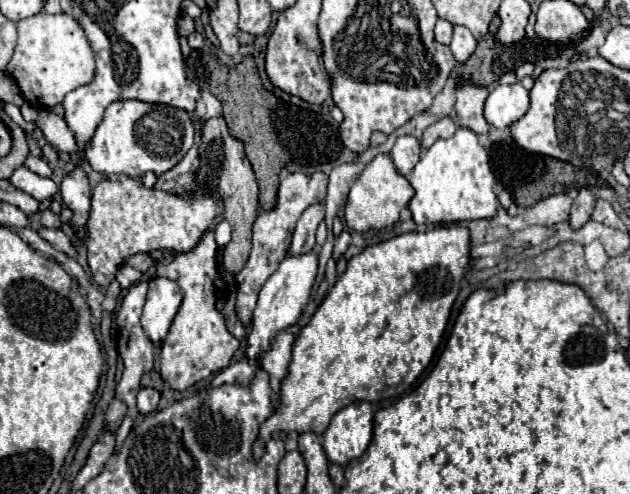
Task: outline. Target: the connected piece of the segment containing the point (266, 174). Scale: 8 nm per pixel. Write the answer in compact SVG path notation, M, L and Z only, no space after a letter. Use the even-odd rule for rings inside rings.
M214 54L202 56L202 62L208 64L208 72L210 72L208 90L224 104L224 118L230 134L238 138L246 148L246 156L254 168L260 186L260 206L264 210L272 210L276 206L276 196L278 196L278 184L280 184L278 174L290 162L290 154L278 144L278 136L270 120L272 108L276 106L276 96L268 94L268 90L262 86L252 56L246 56L238 66L232 68L220 64Z

